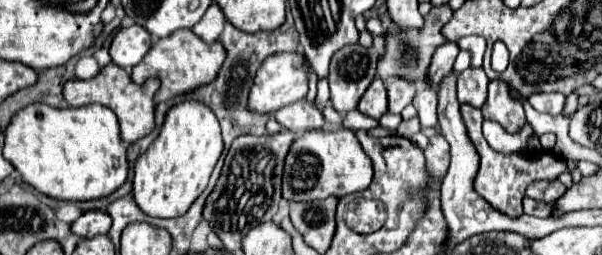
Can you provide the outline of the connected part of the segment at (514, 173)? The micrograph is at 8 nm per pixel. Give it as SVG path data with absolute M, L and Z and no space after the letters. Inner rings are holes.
M462 105L462 119L466 123L468 137L480 155L480 169L474 179L474 189L480 197L484 197L490 205L494 205L494 209L510 215L510 219L518 219L522 215L522 199L524 199L524 191L530 183L542 181L542 179L556 179L560 173L576 167L576 161L564 161L558 155L546 153L546 151L540 151L538 155L520 155L520 157L518 157L518 153L508 153L508 155L498 153L486 143L486 139L482 135L480 109L474 109L470 105Z

